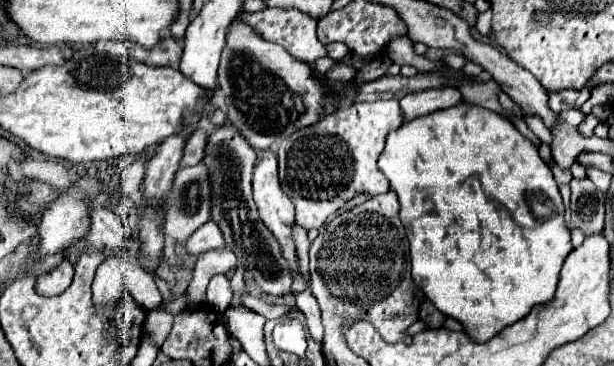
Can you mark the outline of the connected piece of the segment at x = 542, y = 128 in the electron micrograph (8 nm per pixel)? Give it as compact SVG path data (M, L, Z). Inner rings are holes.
M523 112L523 118L525 118L527 126L531 128L531 132L533 132L539 140L551 144L551 134L549 134L549 128L543 124L543 120L539 120L537 116L531 116L531 114L527 114L527 112Z

